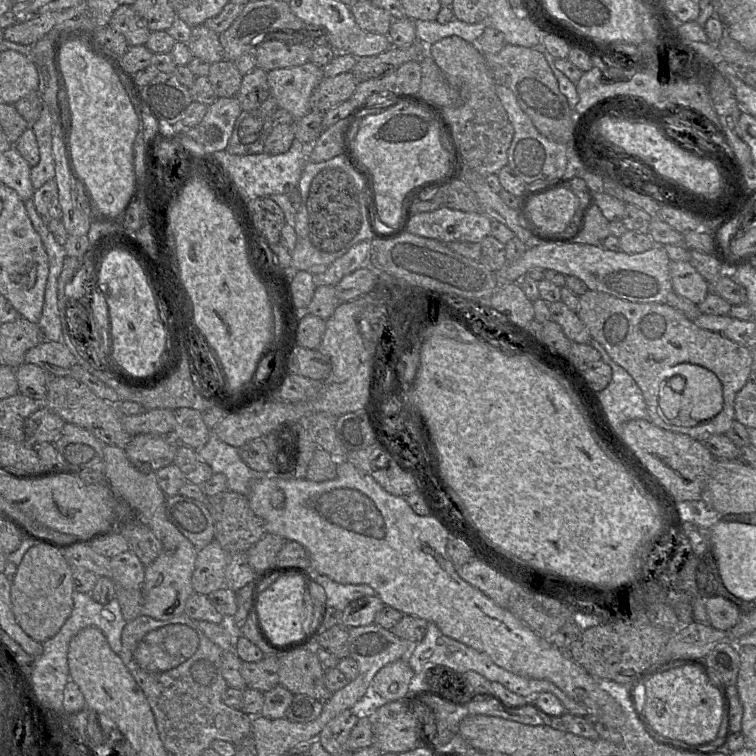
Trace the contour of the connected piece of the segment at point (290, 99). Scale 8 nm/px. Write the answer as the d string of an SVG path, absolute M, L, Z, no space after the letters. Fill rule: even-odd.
M308 61L299 66L280 68L267 72L270 97L275 99L279 108L287 110L294 120L302 118L311 110L311 95L324 78L322 68Z

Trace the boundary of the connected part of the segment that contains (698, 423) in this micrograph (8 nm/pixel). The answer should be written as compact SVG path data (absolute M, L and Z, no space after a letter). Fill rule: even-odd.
M587 290L579 296L577 314L591 338L599 342L611 359L624 368L639 386L654 425L699 442L714 435L726 434L736 420L735 397L751 371L750 348L698 327L667 303L634 303L604 292Z

